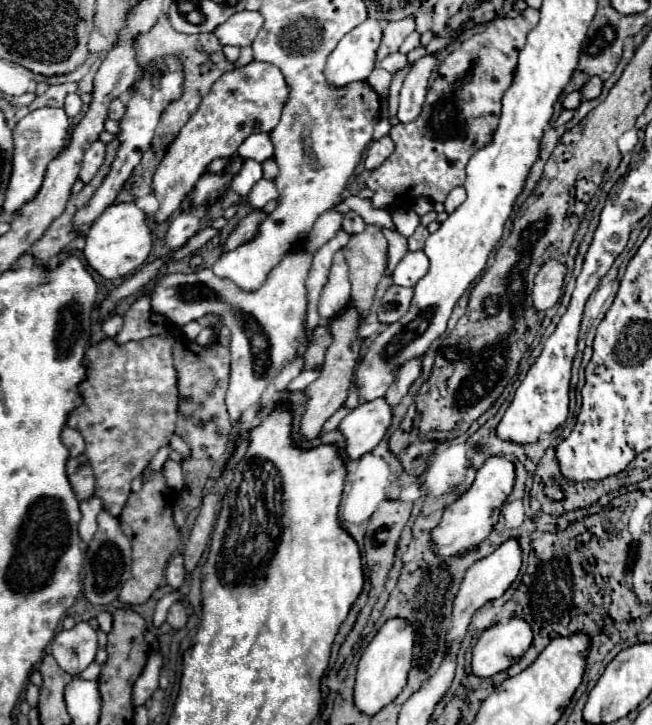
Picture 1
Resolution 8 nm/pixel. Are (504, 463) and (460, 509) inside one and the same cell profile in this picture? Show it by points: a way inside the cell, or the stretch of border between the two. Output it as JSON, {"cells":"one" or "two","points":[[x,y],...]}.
{"cells":"one","points":[[485,490]]}

